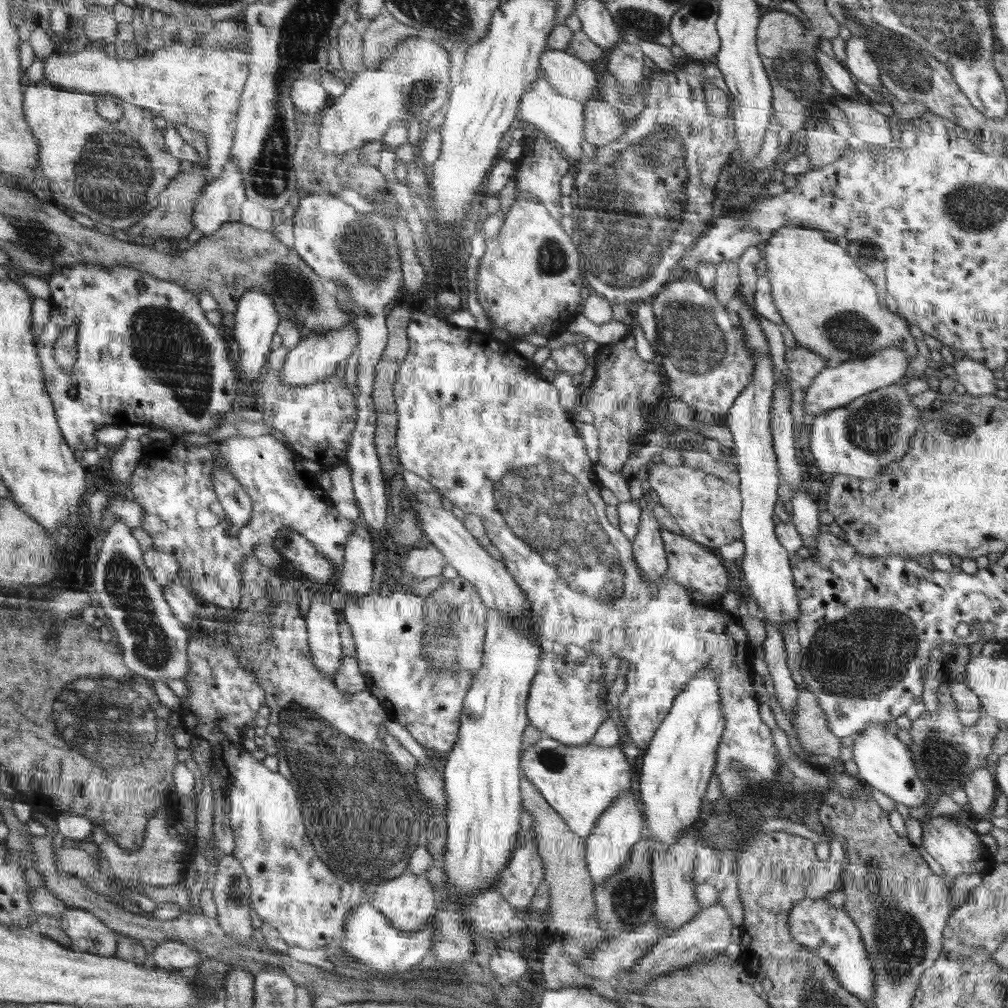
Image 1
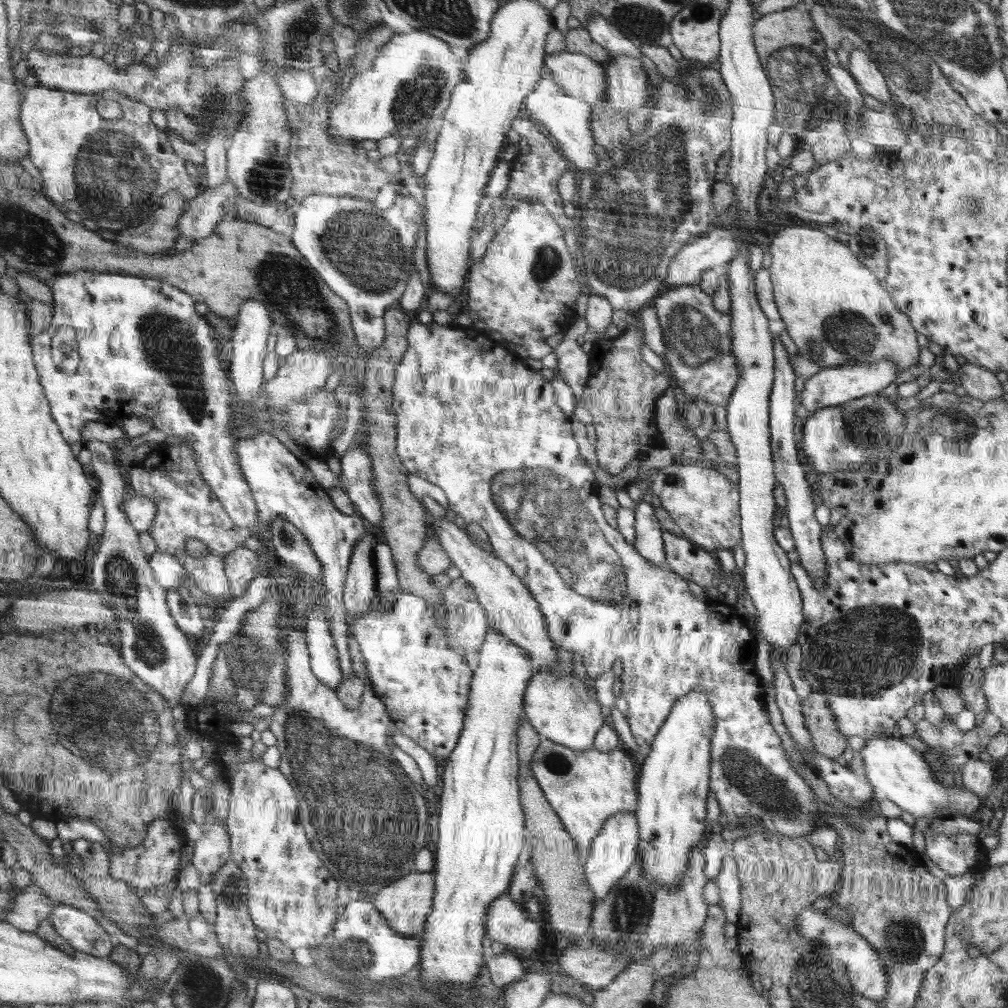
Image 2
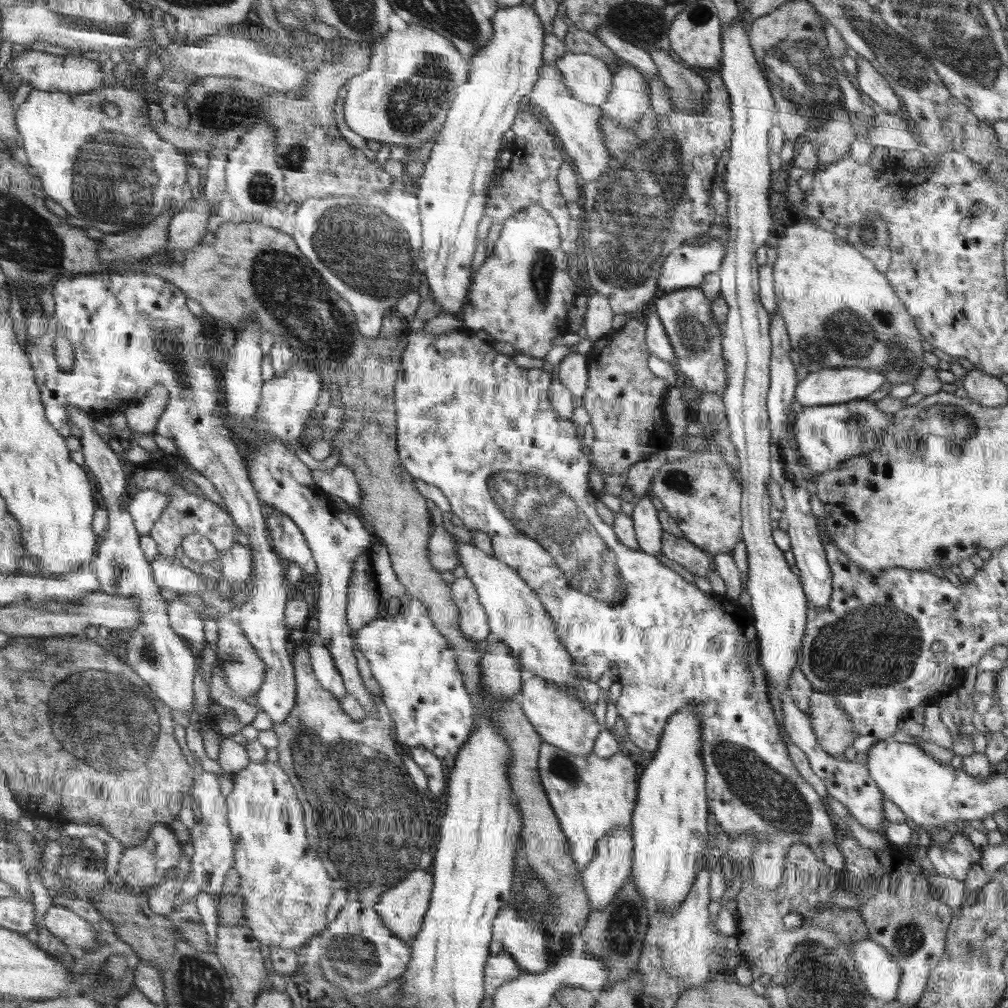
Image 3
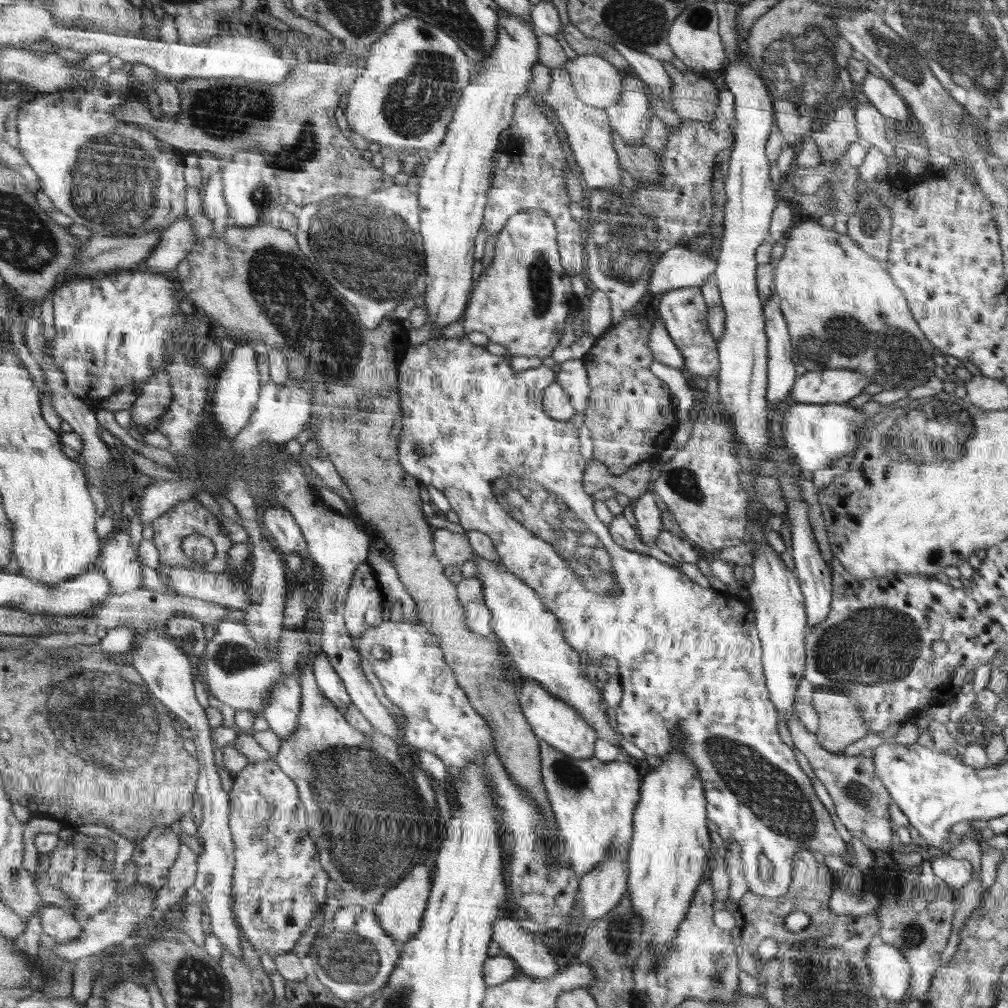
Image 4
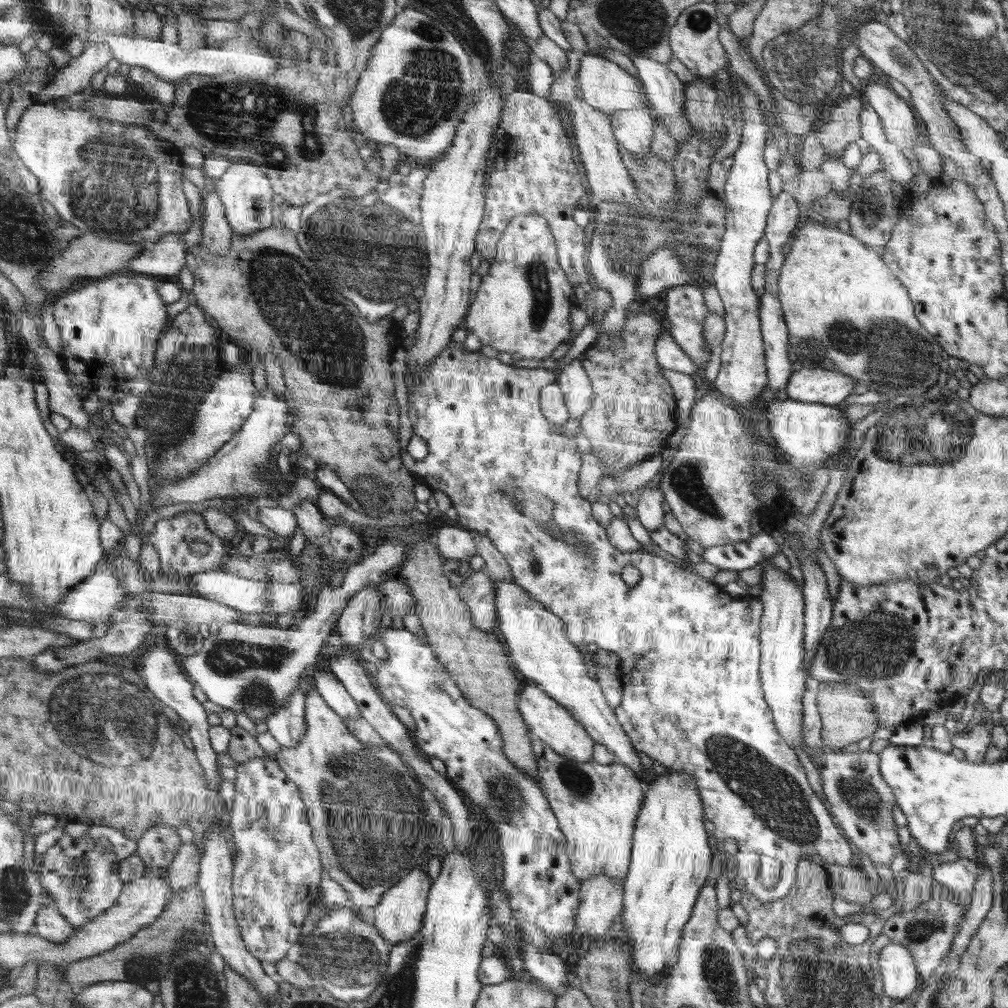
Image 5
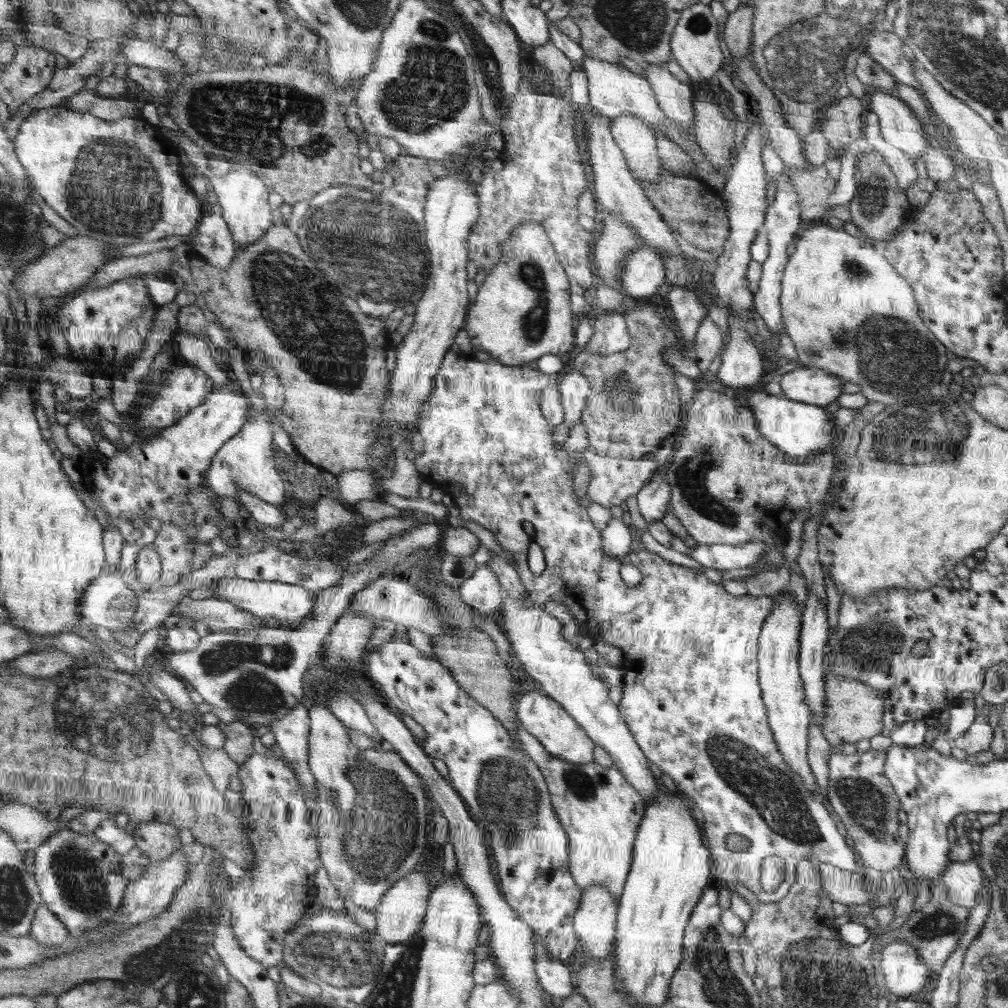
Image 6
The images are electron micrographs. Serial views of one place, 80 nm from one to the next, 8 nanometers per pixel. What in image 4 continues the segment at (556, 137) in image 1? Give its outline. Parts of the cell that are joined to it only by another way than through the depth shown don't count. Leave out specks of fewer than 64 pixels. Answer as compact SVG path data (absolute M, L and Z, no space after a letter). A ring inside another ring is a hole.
M558 67L551 70L552 84L548 92L537 96L537 99L556 113L556 120L560 121L561 130L565 132L565 140L568 140L574 160L578 168L582 170L582 183L587 190L618 186L621 180L620 164L614 151L614 145L612 145L612 130L606 110L587 106L578 99L572 87L572 77L566 69Z

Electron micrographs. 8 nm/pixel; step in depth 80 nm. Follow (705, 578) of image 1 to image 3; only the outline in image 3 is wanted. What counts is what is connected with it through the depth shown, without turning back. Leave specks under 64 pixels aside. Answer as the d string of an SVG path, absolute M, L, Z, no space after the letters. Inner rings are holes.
M663 531L662 543L661 552L666 559L680 564L692 575L708 578L708 571L713 564L708 554L699 546L666 531Z

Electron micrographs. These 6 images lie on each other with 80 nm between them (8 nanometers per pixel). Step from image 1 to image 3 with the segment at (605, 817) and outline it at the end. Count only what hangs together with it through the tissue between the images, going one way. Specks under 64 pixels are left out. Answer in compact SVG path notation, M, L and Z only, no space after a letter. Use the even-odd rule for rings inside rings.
M631 824L630 829L615 828L608 831L607 835L599 841L599 847L594 858L582 870L582 881L591 902L591 910L596 912L601 911L613 901L614 895L625 885L632 872L633 832L631 831Z

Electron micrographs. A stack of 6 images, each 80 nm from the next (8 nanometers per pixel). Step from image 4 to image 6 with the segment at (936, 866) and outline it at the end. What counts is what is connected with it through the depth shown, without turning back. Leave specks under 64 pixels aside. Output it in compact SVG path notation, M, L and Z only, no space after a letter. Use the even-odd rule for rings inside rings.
M972 860L951 862L939 879L956 906L971 909L977 905L983 880L983 870L979 864Z

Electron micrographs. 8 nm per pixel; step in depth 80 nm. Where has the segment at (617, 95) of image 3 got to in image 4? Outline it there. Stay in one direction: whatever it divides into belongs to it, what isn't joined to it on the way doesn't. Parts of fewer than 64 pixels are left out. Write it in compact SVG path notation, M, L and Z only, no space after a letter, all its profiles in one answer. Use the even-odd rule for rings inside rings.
M624 72L624 76L627 76L627 78L625 79L625 94L623 95L623 99L620 100L620 104L616 104L616 106L606 108L605 110L611 130L616 131L618 136L628 146L640 146L644 142L644 136L646 136L648 128L650 128L650 122L654 114L644 82L639 80L635 73Z

